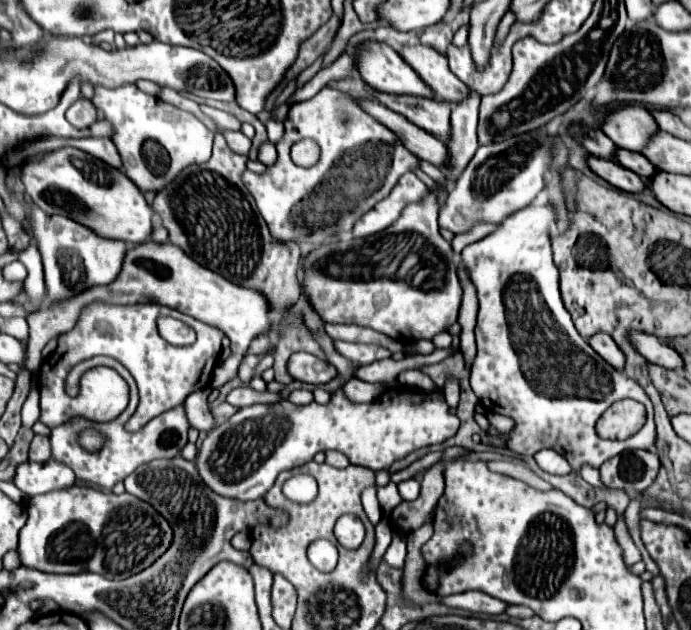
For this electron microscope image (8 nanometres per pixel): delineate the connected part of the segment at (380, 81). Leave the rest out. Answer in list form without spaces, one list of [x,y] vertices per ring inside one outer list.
[[[364,42],[364,52],[360,52],[358,74],[368,86],[380,92],[434,98],[432,90],[420,80],[420,76],[384,42]]]

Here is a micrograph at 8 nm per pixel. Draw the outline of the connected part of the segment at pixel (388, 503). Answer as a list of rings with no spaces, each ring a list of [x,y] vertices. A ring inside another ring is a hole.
[[[388,482],[386,486],[378,486],[378,500],[380,500],[380,506],[382,506],[382,510],[386,514],[392,512],[402,502],[402,498],[400,498],[398,488],[396,488],[394,482]]]

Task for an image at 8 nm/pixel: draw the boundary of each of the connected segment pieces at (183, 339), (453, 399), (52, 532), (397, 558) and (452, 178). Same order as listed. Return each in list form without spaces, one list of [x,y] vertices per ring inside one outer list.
[[[160,318],[158,320],[158,330],[160,330],[160,336],[174,344],[174,346],[188,346],[192,344],[192,328],[180,320],[174,320],[174,318]]]
[[[452,378],[448,380],[448,384],[443,388],[444,396],[446,396],[446,402],[450,408],[456,408],[458,406],[458,400],[460,400],[460,388],[458,388],[458,382]]]
[[[74,484],[64,492],[46,492],[44,496],[38,496],[38,500],[30,502],[28,514],[28,522],[20,530],[18,552],[24,566],[42,572],[96,572],[108,580],[124,580],[148,568],[160,554],[166,552],[166,548],[172,542],[172,528],[168,526],[168,522],[148,502],[128,492],[116,496],[112,492],[102,492]]]
[[[394,530],[392,532],[392,542],[390,542],[390,546],[384,554],[384,560],[394,568],[402,568],[404,558],[406,558],[406,534]]]
[[[470,90],[460,104],[452,108],[450,120],[452,120],[452,140],[446,140],[448,152],[452,152],[452,168],[444,172],[448,176],[448,182],[456,182],[466,164],[472,160],[478,140],[476,140],[476,126],[478,126],[478,106],[480,106],[480,94],[476,90]]]

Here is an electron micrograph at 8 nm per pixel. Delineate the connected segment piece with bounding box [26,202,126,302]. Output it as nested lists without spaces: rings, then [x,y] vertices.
[[[30,202],[26,228],[36,240],[38,252],[42,256],[44,276],[46,276],[46,288],[48,288],[48,300],[58,302],[76,296],[78,292],[86,290],[88,286],[96,284],[110,284],[120,268],[126,254],[126,244],[120,240],[104,240],[102,236],[96,236],[90,228],[84,228],[82,224],[76,224],[74,220],[66,216],[48,216],[44,210],[36,208]]]

